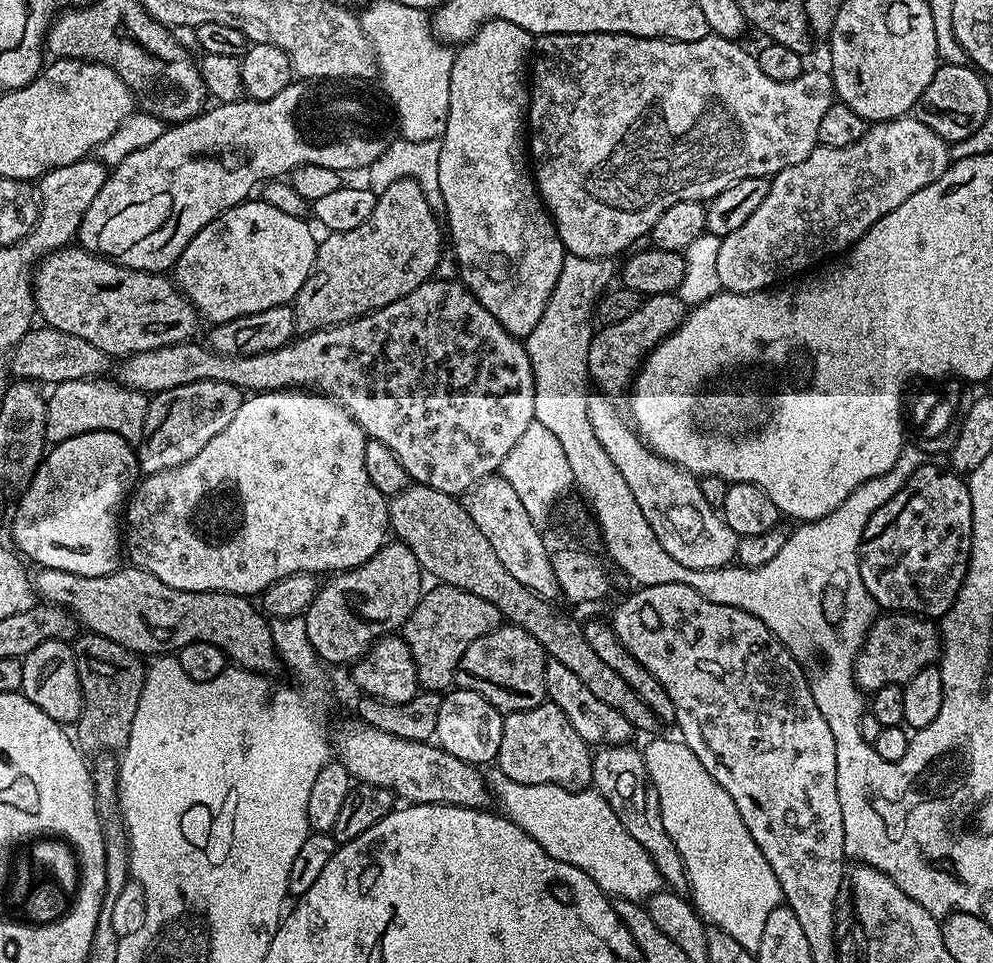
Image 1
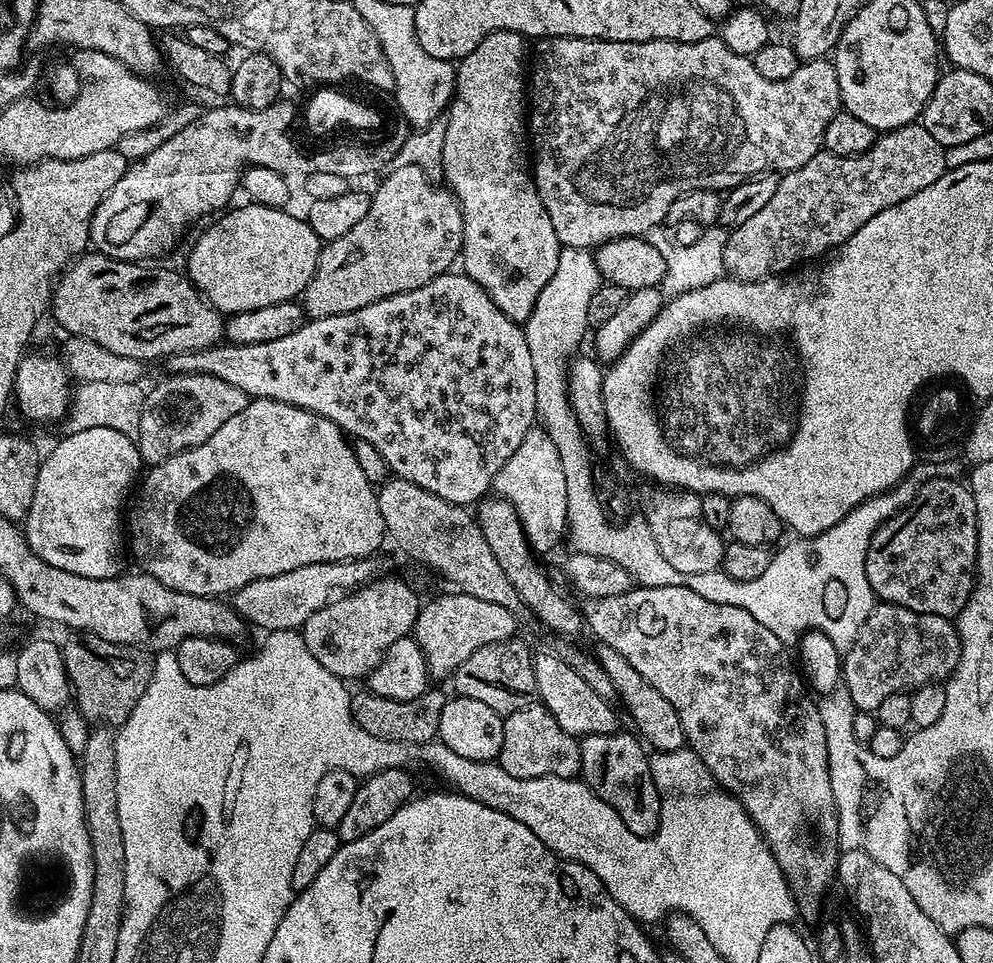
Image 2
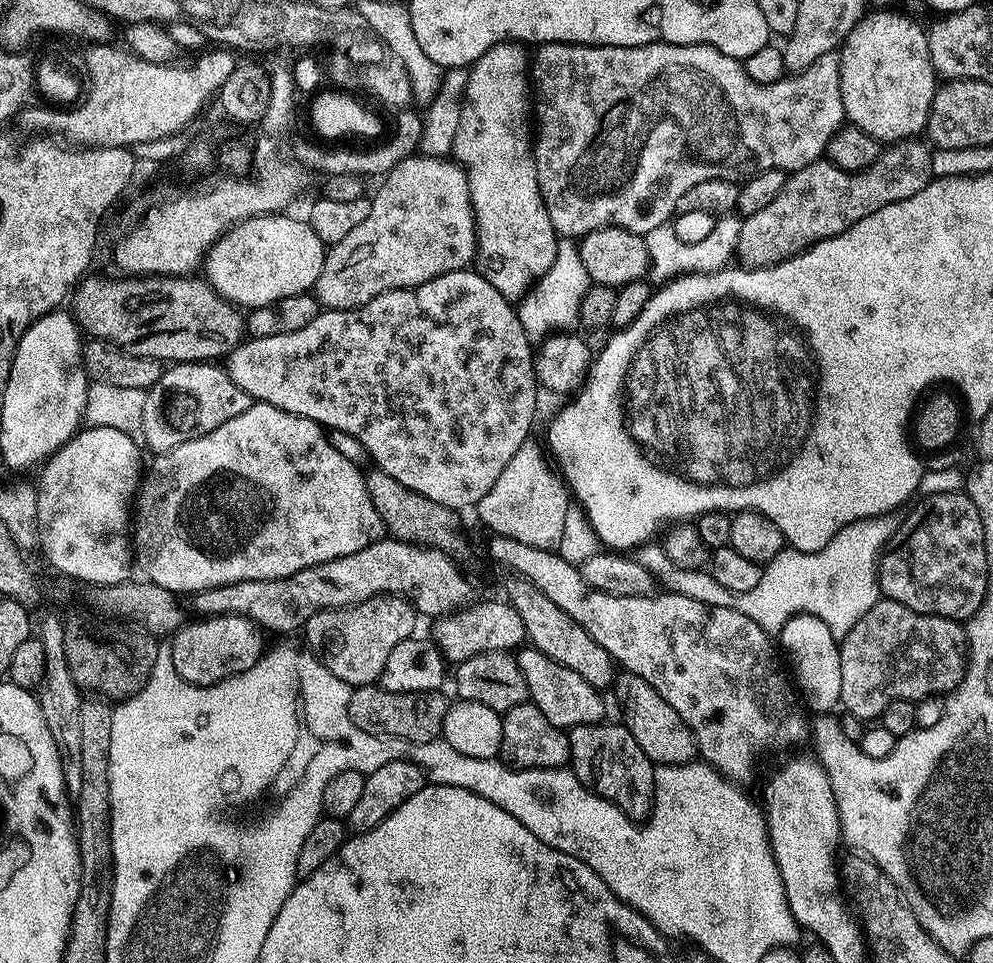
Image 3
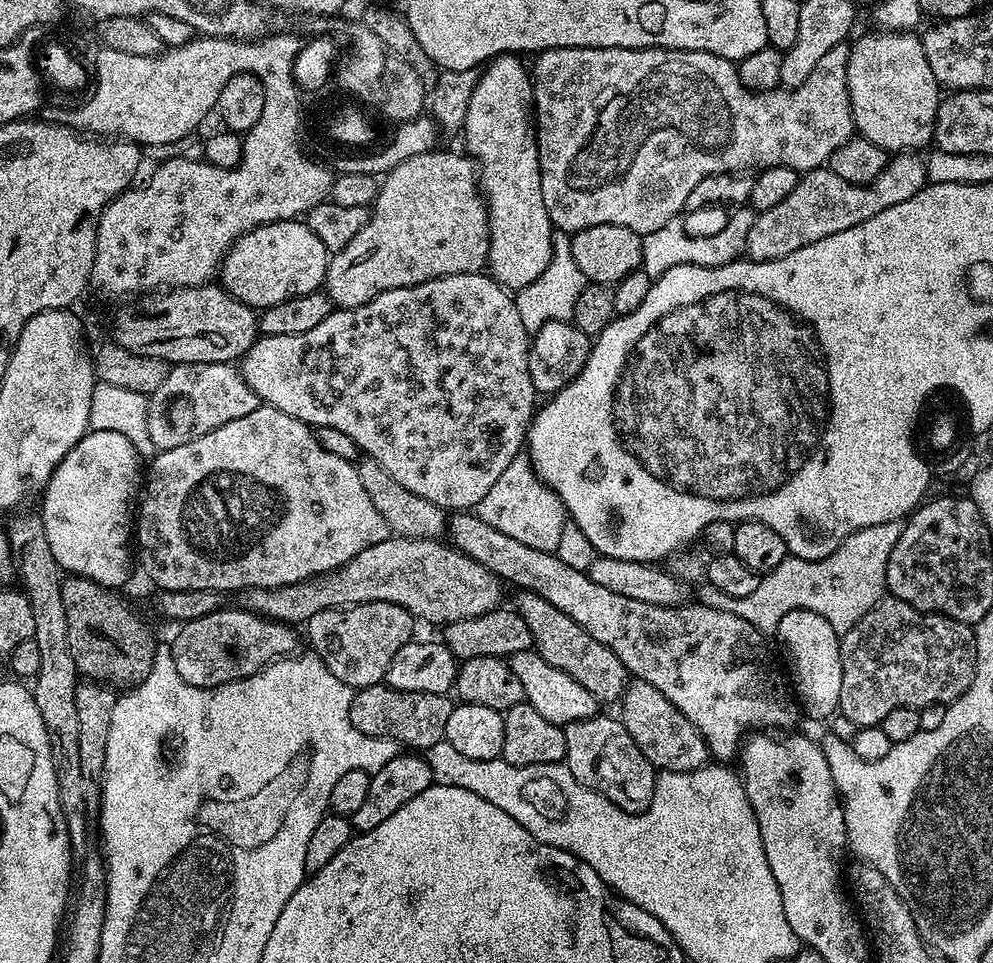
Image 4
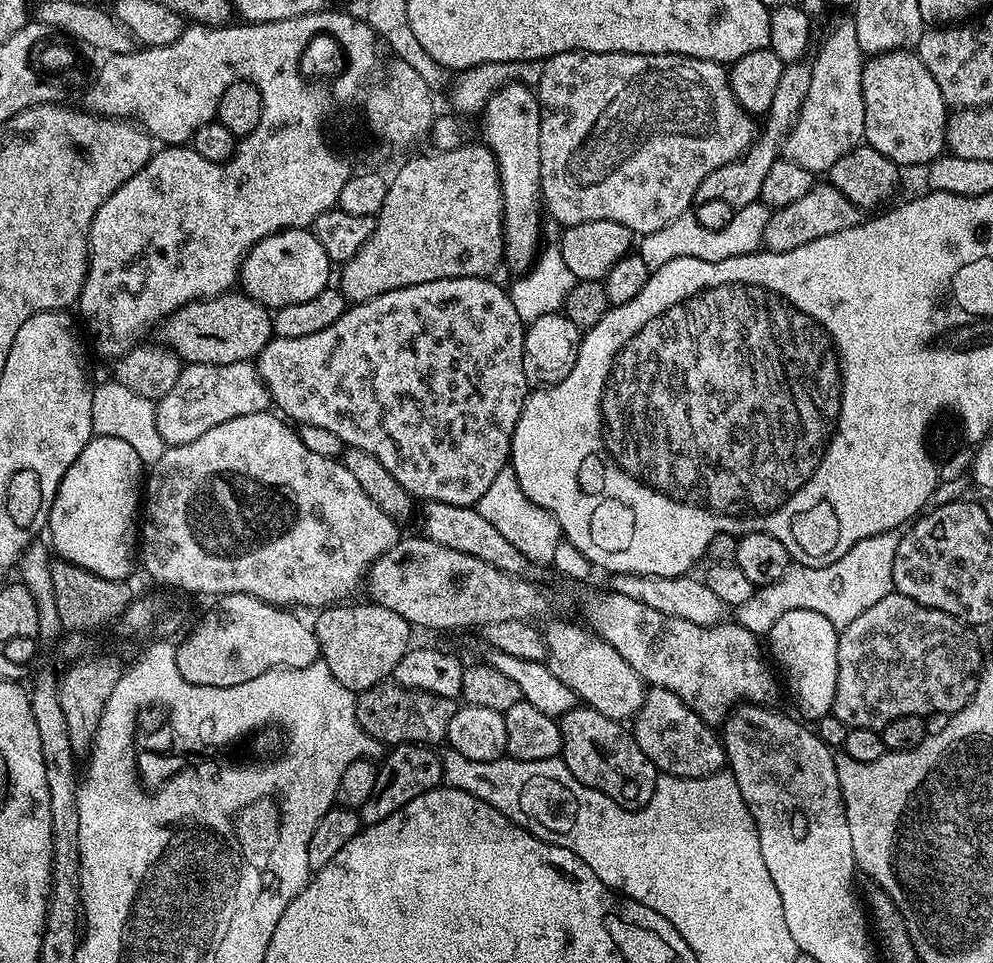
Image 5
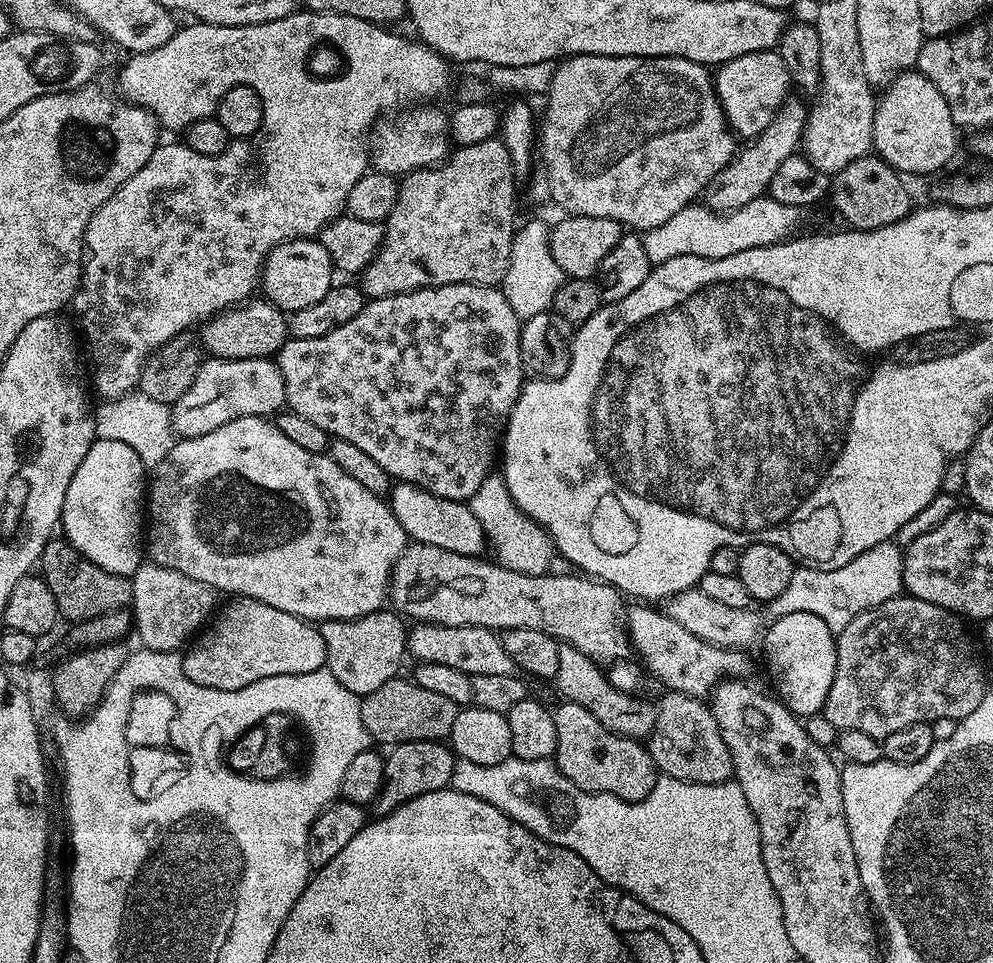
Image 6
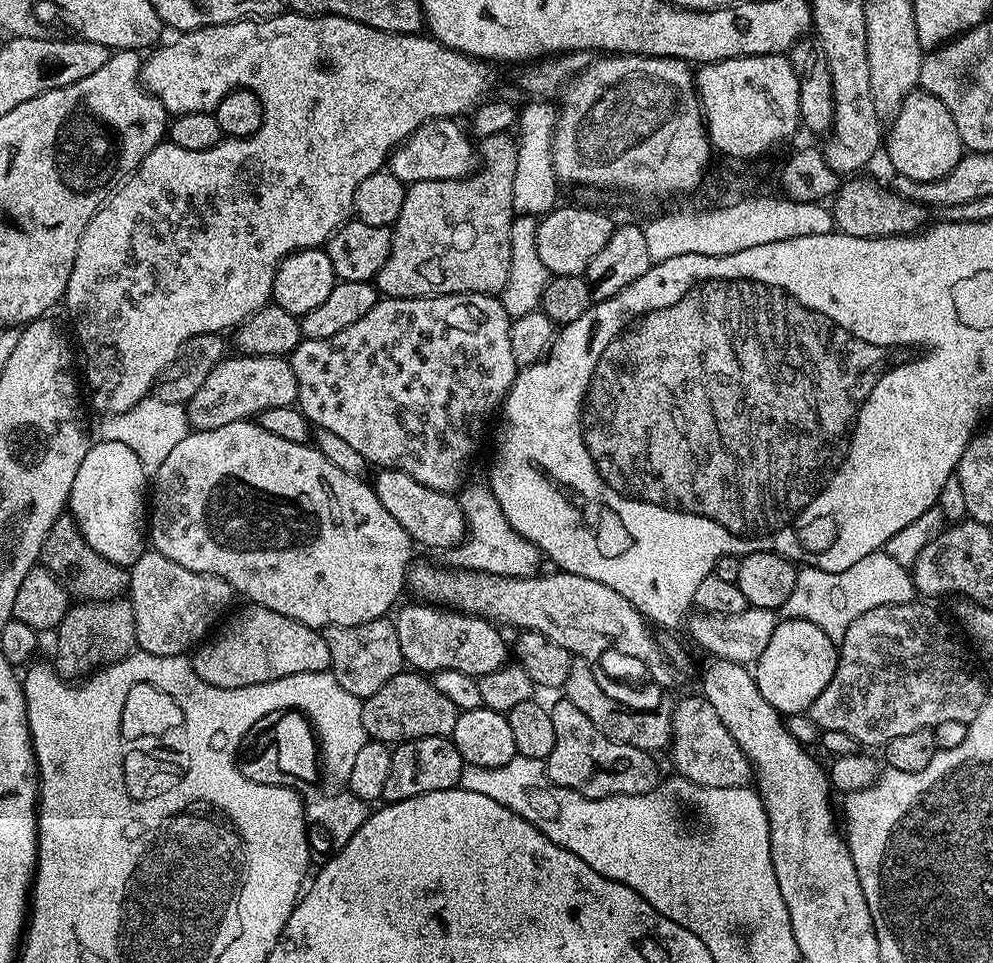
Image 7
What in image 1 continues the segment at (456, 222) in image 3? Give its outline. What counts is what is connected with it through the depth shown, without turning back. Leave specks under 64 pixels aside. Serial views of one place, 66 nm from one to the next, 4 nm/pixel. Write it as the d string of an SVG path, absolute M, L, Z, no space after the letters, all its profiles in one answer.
M394 182L384 193L377 195L374 214L370 214L362 226L345 232L329 232L317 243L316 261L294 301L297 333L317 332L332 324L345 324L367 312L390 306L390 302L398 302L398 298L406 298L406 294L418 290L418 286L436 276L436 268L445 252L446 232L441 217L427 205L418 182Z

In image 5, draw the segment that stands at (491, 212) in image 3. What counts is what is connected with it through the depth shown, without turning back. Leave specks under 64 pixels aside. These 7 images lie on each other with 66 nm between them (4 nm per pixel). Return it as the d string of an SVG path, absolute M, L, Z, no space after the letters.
M508 84L499 88L498 91L490 97L482 109L484 116L484 136L483 143L487 144L488 149L496 158L496 165L500 170L500 189L502 190L502 202L504 203L504 264L512 267L516 274L523 274L532 267L537 255L538 249L542 244L542 197L540 195L540 98L539 95L529 85L526 84Z

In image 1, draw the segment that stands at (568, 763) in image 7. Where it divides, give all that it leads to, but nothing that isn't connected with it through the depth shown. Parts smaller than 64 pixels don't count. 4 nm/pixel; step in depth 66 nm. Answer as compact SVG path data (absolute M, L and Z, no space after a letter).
M609 744L595 749L592 757L591 787L618 814L618 822L626 826L626 834L650 854L654 866L658 870L661 881L671 891L681 894L689 891L688 871L682 862L682 854L678 854L678 846L666 834L666 826L662 826L662 806L658 798L658 790L650 778L644 765L644 754L639 747L632 748L628 744Z

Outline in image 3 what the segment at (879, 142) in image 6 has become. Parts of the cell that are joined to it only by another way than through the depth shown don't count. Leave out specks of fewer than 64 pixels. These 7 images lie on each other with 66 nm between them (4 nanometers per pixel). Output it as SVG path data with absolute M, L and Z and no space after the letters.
M872 10L850 30L838 49L840 57L840 85L842 104L847 123L866 130L870 138L885 145L919 137L928 127L928 115L936 97L938 77L930 58L928 33L925 25L911 20L904 12Z

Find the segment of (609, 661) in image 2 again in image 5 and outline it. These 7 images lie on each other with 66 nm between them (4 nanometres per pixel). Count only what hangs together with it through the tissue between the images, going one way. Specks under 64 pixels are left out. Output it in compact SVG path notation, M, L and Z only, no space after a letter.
M649 687L644 701L630 724L632 736L638 742L638 750L650 758L657 773L678 778L706 778L715 776L725 767L724 745L717 729L705 724L702 717L678 694L670 694L665 688Z

